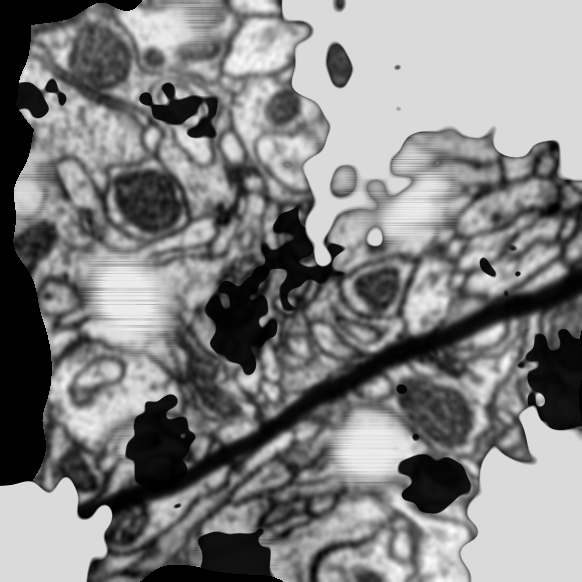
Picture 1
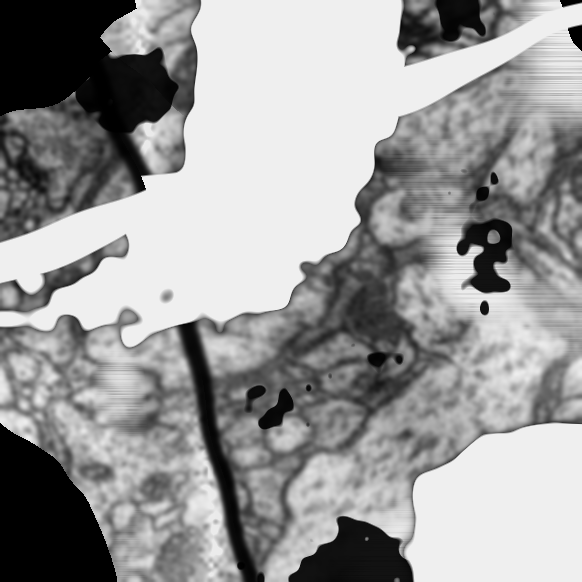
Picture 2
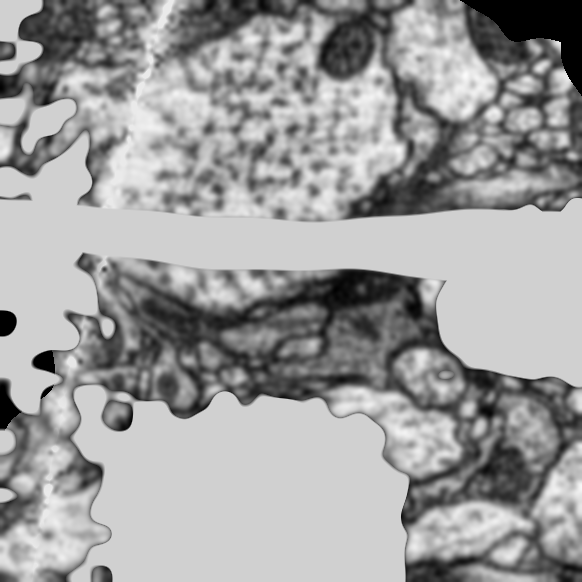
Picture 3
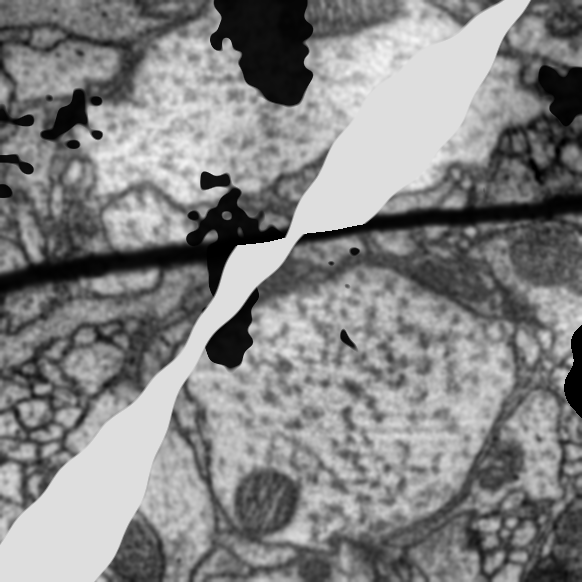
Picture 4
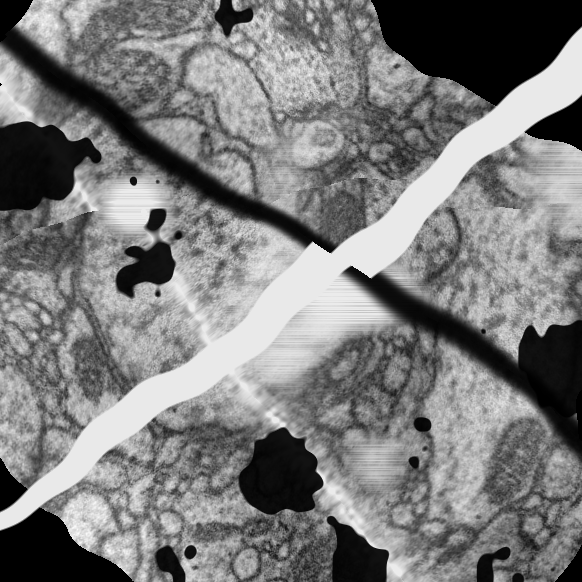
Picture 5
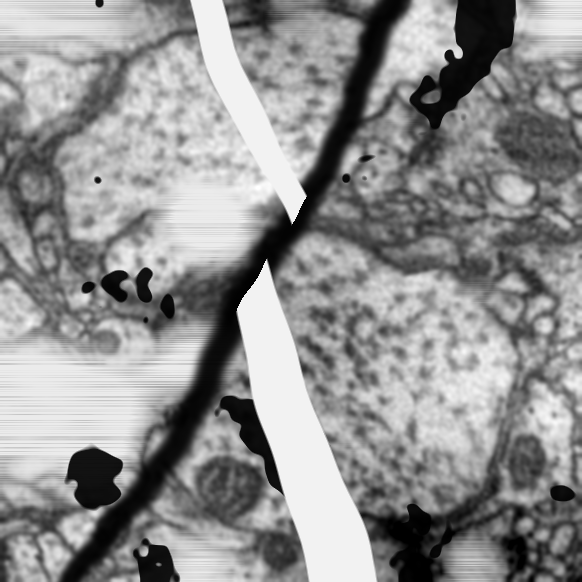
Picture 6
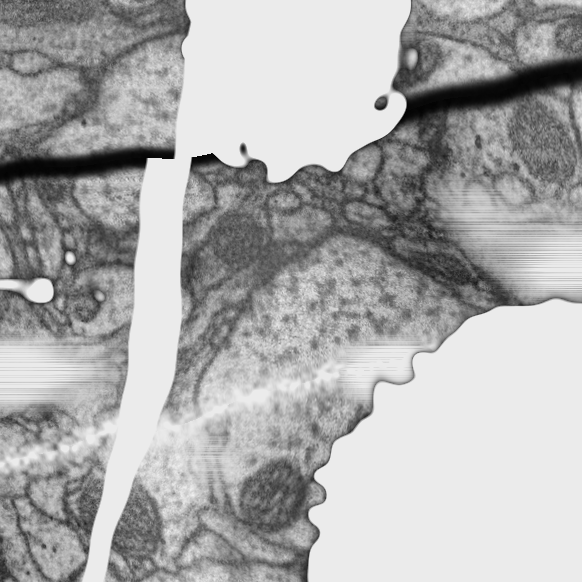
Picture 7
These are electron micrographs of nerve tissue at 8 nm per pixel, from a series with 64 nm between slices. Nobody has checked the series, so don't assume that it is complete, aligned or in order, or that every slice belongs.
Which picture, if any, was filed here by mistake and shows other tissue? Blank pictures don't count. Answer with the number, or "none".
1

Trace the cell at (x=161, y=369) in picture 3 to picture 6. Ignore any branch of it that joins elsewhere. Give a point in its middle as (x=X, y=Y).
(x=379, y=178)

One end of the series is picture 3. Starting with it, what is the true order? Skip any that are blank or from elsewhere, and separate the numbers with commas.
3, 4, 7, 6, 2, 5

